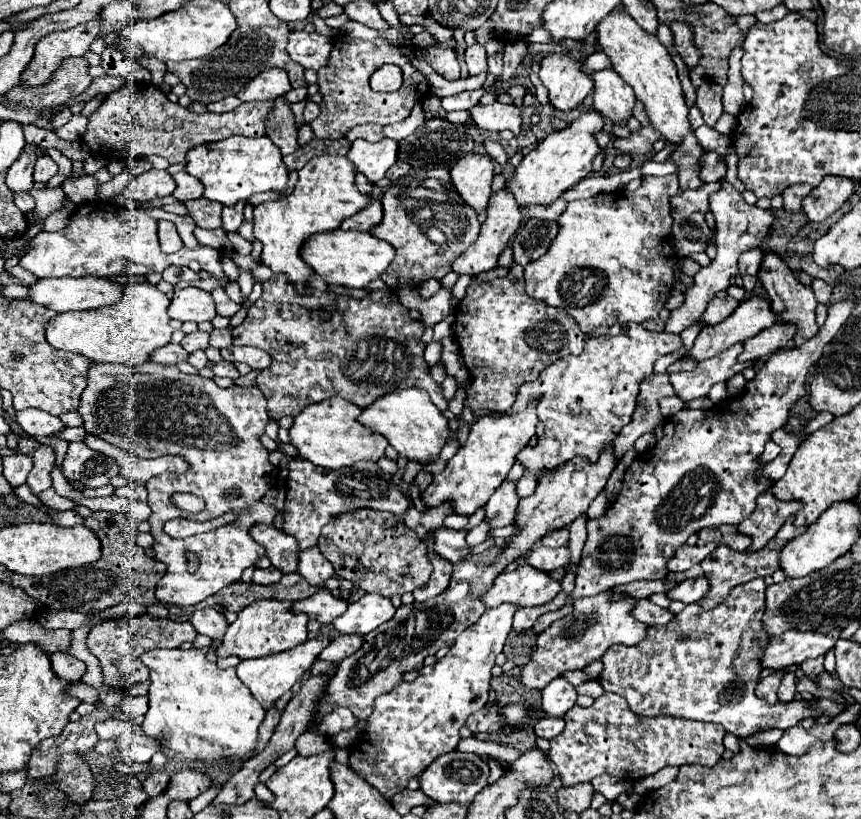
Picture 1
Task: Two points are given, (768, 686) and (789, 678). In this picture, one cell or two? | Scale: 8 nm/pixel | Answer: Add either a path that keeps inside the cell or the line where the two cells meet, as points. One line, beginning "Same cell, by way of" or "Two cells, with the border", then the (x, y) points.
Two cells, with the border (779, 701), (777, 692), (780, 688), (784, 671)

